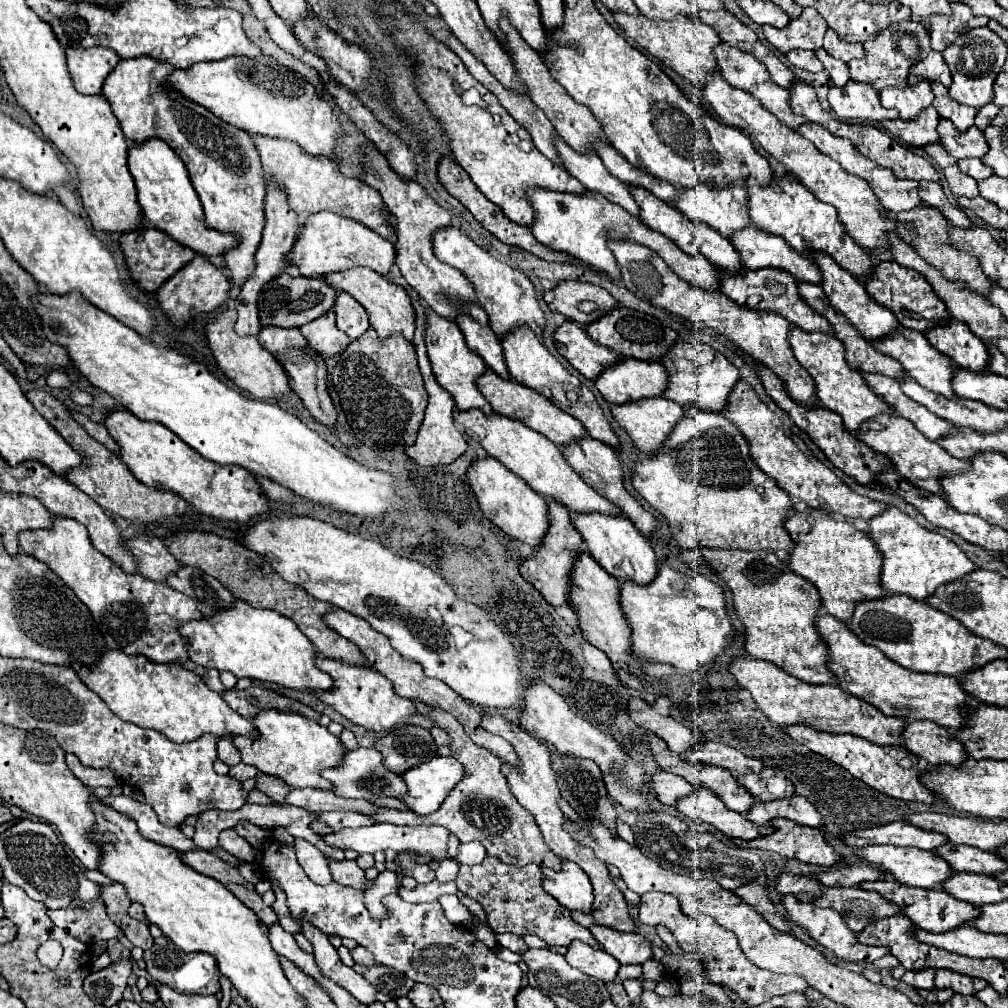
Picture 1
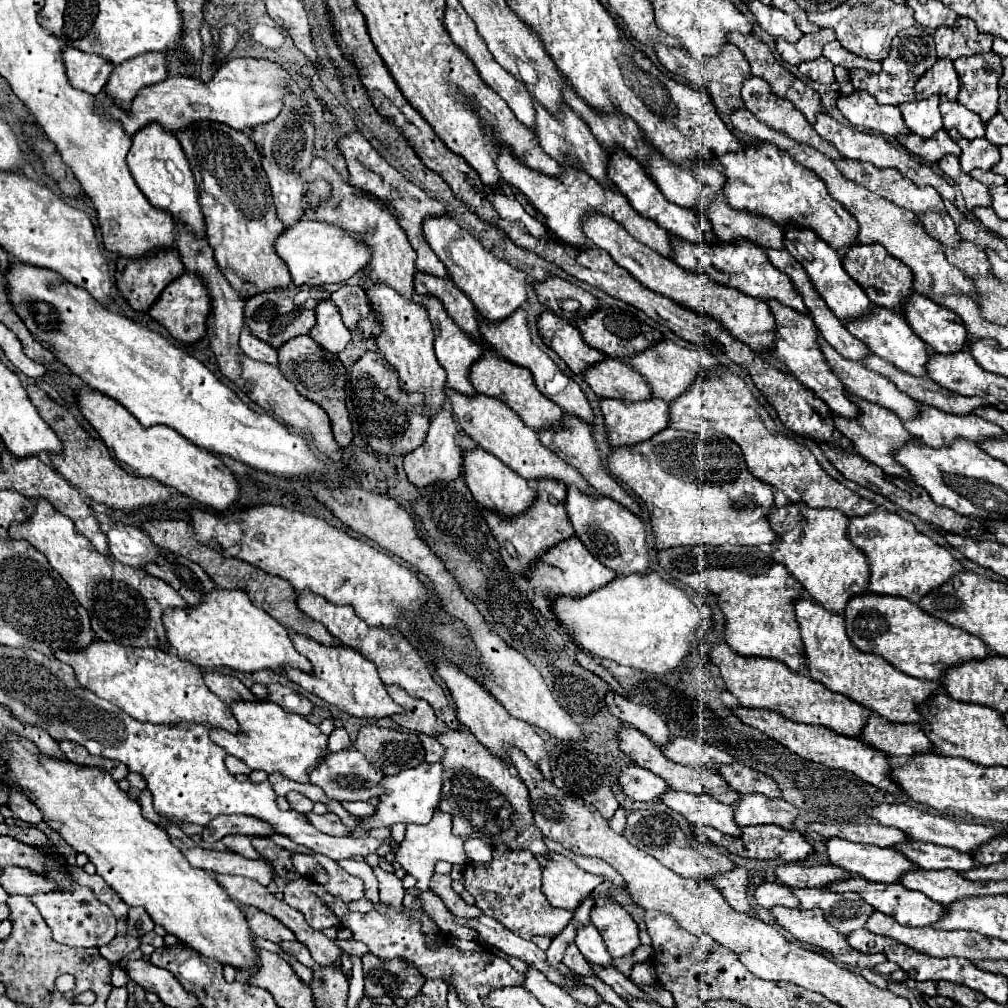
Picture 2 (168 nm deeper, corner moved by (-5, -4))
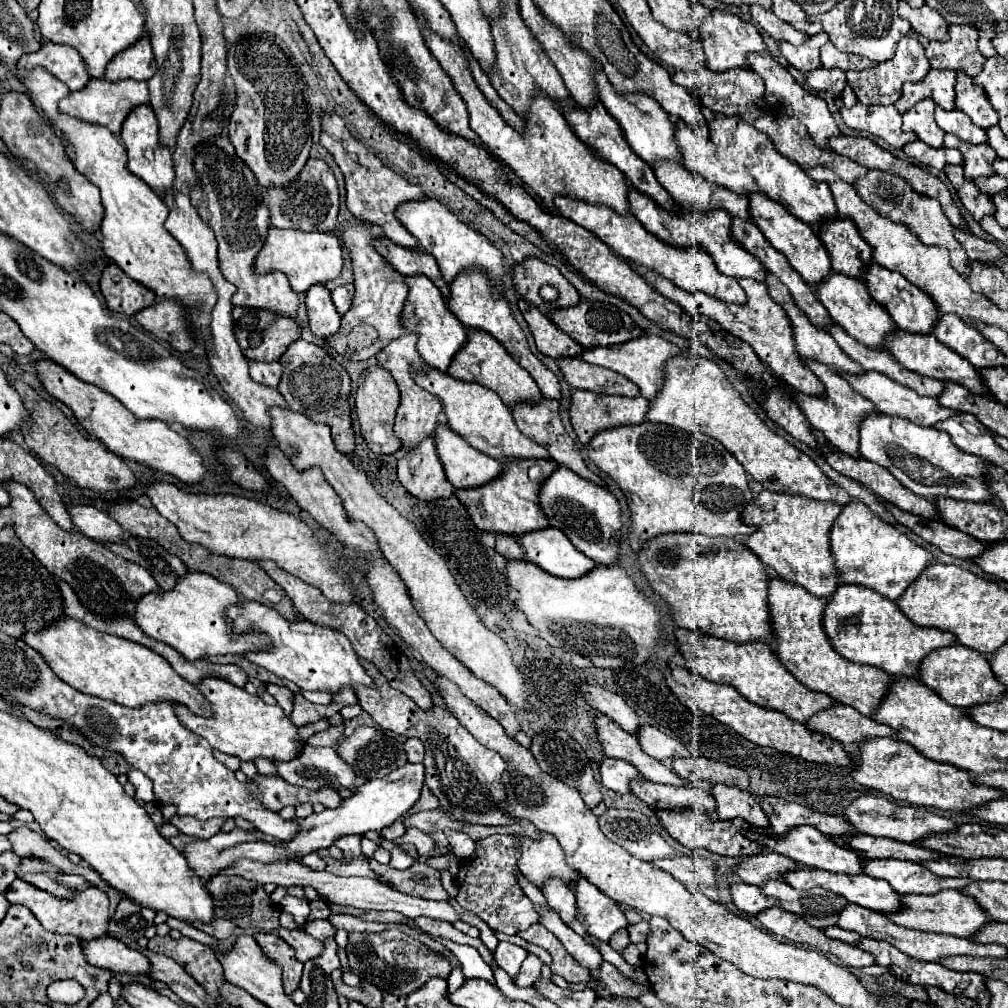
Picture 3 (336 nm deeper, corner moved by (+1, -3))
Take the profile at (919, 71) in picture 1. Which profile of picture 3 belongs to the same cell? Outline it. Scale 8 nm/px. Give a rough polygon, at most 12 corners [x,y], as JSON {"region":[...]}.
{"region":[[930,69],[904,85],[894,107],[908,111],[922,99],[954,109],[954,71]]}

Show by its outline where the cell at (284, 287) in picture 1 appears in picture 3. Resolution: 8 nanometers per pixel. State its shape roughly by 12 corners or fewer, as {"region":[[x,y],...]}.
{"region":[[268,309],[232,311],[248,359],[278,361],[300,319]]}

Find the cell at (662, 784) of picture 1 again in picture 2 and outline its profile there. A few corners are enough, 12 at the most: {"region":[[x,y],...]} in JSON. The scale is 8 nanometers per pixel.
{"region":[[640,766],[620,770],[618,786],[632,800],[658,800],[666,782]]}

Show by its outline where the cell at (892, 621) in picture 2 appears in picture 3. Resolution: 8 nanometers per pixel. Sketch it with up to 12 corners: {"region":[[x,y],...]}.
{"region":[[840,585],[824,609],[832,647],[916,677],[956,637],[914,625],[896,601]]}

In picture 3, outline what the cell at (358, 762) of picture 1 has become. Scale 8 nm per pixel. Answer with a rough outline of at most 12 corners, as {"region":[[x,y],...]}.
{"region":[[304,745],[278,775],[308,789],[356,787],[356,773],[332,747]]}

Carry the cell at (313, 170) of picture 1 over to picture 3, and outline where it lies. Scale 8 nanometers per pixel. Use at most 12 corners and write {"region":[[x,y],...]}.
{"region":[[364,221],[336,227],[354,271],[354,301],[328,337],[362,361],[404,333],[404,277],[374,249]]}

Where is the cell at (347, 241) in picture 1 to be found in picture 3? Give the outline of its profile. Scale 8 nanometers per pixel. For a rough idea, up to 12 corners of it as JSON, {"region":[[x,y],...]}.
{"region":[[270,227],[256,271],[296,293],[342,271],[334,233]]}

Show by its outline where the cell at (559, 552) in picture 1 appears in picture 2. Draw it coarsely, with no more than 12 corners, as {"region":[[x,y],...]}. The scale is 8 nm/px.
{"region":[[538,480],[534,504],[506,518],[480,508],[502,560],[526,574],[574,536],[566,484]]}

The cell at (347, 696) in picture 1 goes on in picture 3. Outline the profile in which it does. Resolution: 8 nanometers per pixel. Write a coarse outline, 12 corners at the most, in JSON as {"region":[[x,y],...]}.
{"region":[[242,601],[234,631],[270,635],[244,657],[300,689],[374,687],[340,631]]}

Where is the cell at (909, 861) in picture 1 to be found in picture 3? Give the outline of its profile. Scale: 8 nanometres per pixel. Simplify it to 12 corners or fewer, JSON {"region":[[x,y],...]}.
{"region":[[808,825],[748,833],[798,865],[860,875],[864,857]]}

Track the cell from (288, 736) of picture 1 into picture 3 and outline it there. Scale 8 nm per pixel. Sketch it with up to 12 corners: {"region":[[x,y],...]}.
{"region":[[224,679],[198,689],[214,717],[174,705],[186,729],[240,761],[300,753],[290,717]]}

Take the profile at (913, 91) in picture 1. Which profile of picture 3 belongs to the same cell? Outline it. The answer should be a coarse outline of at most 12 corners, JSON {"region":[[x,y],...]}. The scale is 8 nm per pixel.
{"region":[[932,99],[902,113],[902,131],[912,131],[930,147],[942,147]]}

